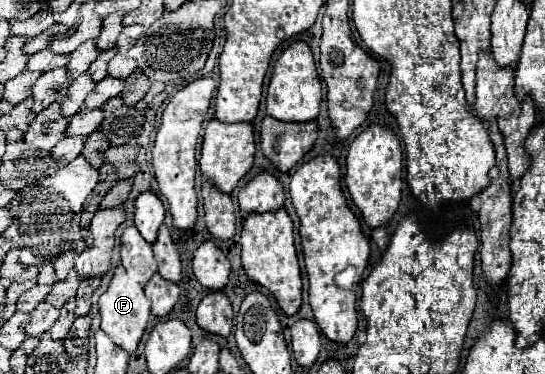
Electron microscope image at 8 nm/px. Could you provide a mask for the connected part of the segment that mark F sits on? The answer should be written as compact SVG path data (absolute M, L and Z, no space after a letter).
M122 266L116 268L108 290L98 300L98 308L102 316L102 330L112 338L116 346L126 350L128 354L134 354L150 322L150 300L144 296L142 286L130 282L130 276L126 274L126 270L122 270Z

